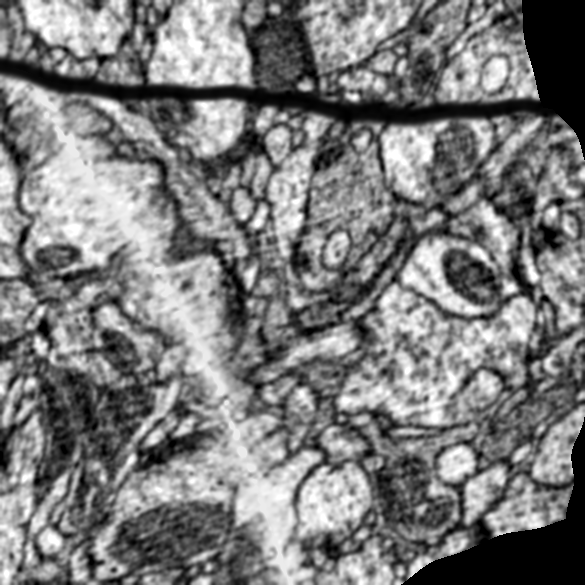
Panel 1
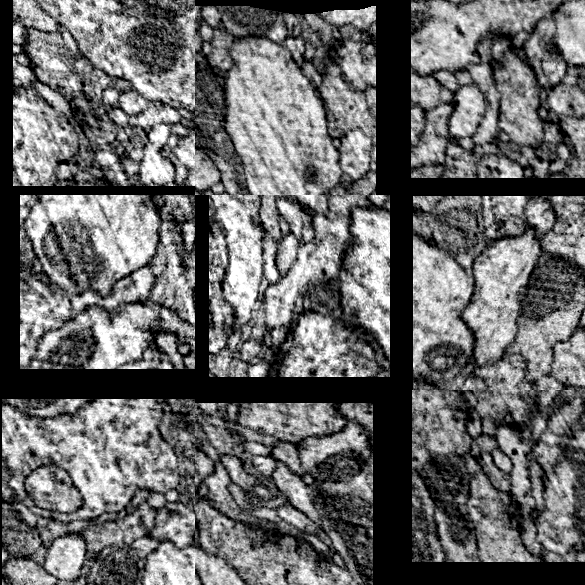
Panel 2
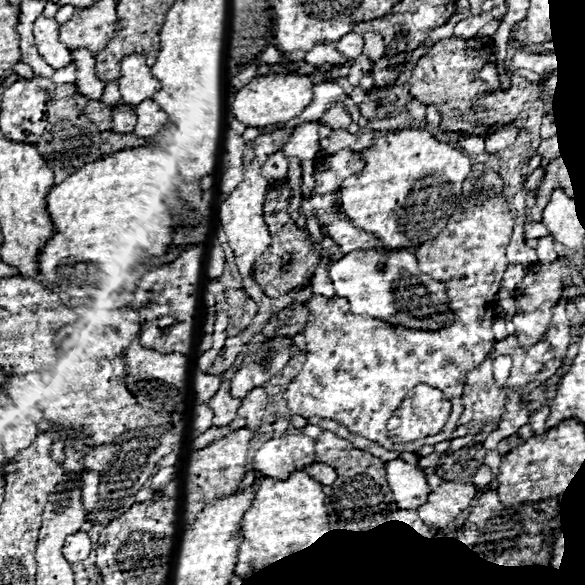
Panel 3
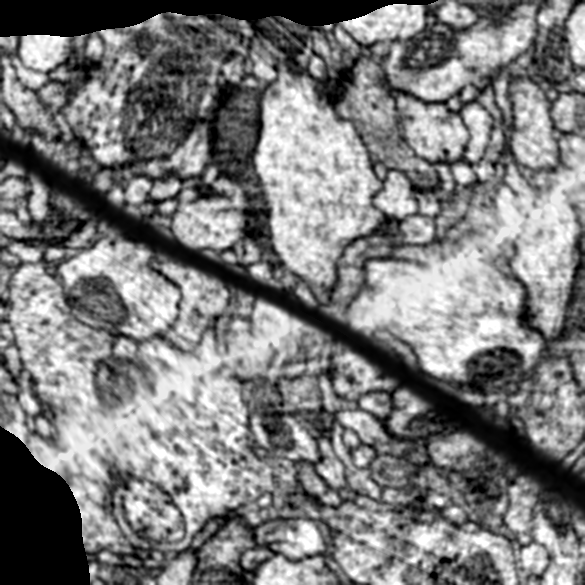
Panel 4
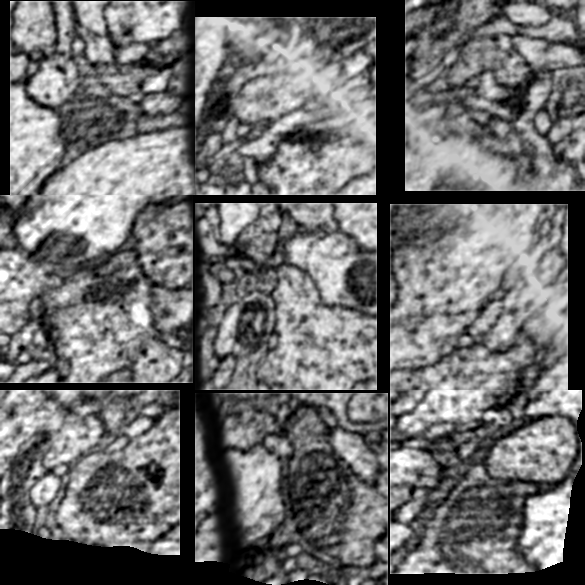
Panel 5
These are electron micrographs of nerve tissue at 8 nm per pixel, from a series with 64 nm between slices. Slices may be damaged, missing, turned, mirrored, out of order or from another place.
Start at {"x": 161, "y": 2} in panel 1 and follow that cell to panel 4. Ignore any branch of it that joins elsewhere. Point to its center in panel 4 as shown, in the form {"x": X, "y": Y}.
{"x": 317, "y": 67}

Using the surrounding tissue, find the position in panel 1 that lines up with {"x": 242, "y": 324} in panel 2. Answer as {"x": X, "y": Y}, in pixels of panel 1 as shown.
{"x": 286, "y": 261}

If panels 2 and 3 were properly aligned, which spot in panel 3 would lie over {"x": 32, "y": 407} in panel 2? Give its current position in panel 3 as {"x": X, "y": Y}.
{"x": 444, "y": 327}

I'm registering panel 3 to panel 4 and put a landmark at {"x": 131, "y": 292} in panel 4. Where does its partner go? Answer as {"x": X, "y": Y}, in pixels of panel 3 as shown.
{"x": 392, "y": 199}

